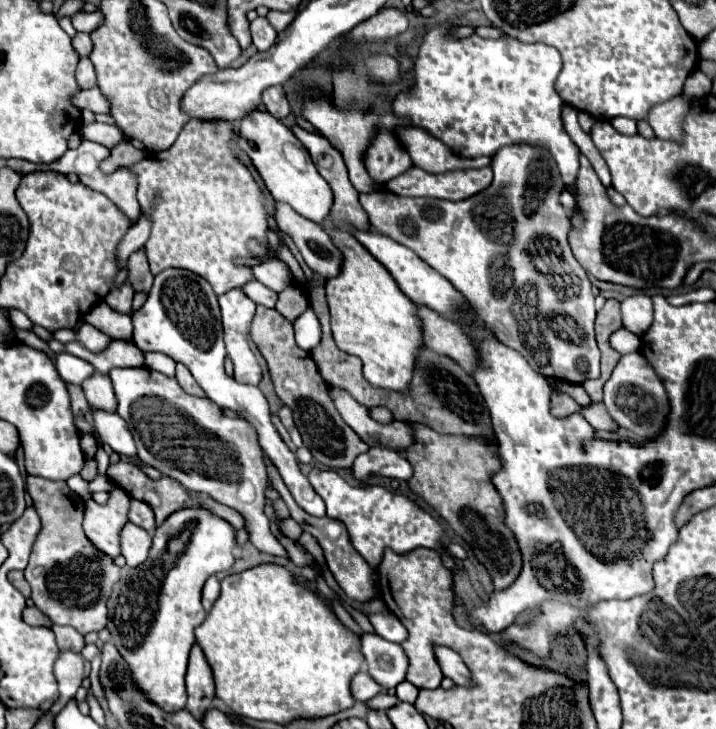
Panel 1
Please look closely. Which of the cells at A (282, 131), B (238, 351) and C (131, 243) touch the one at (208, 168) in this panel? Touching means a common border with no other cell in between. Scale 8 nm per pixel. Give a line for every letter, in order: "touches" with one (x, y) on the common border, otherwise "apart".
A: touches (236, 135)
B: touches (230, 290)
C: touches (151, 225)

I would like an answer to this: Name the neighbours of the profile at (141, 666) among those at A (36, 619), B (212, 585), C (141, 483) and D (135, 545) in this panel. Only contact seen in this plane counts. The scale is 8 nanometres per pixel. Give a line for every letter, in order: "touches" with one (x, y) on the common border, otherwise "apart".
A: apart
B: touches (202, 590)
C: touches (175, 511)
D: touches (145, 559)

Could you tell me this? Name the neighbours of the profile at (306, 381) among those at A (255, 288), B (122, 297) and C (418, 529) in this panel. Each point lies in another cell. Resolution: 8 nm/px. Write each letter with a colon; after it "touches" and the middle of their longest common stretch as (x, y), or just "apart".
A: touches (265, 306)
B: apart
C: touches (324, 466)

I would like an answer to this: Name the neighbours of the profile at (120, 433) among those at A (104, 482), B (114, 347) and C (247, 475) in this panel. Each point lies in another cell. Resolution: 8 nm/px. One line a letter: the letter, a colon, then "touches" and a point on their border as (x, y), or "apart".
A: apart
B: apart
C: touches (129, 430)

